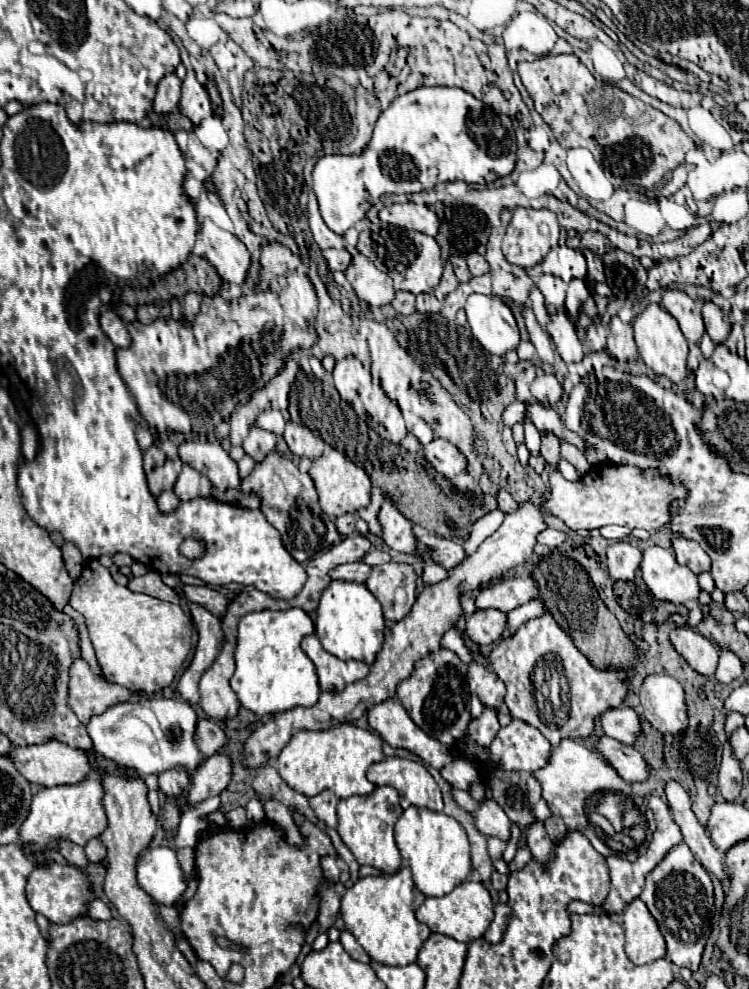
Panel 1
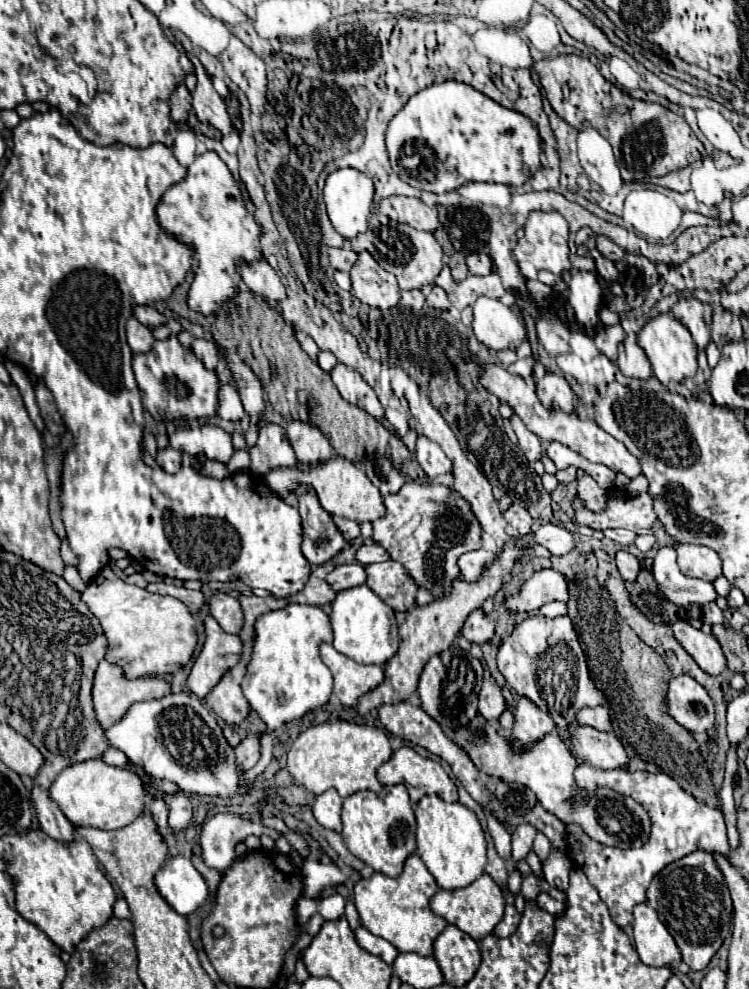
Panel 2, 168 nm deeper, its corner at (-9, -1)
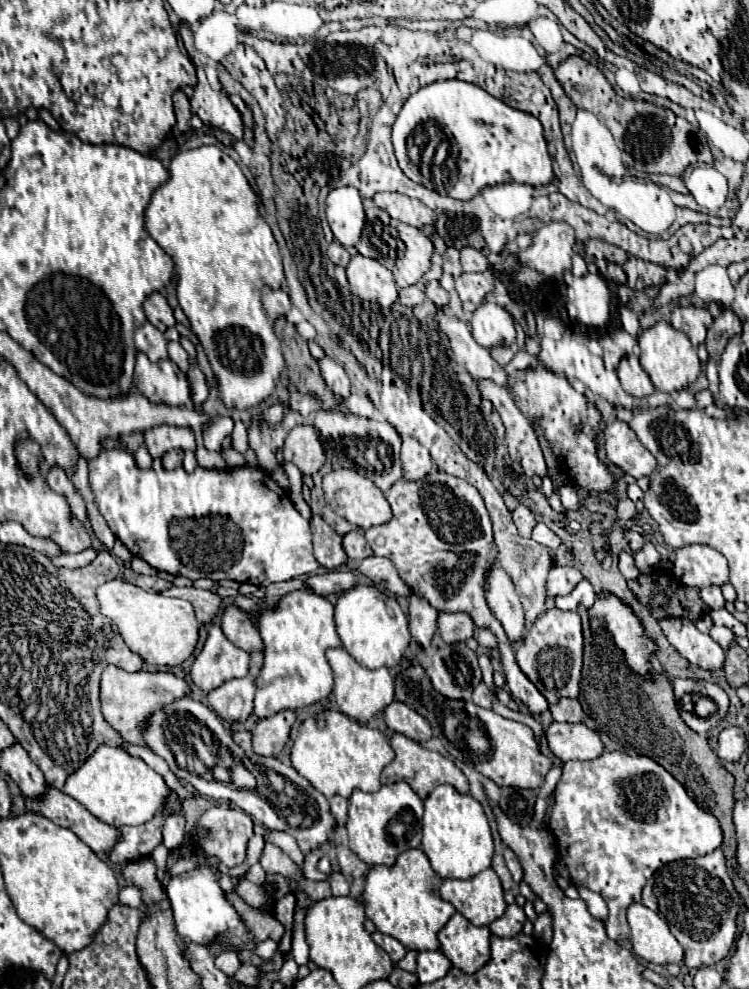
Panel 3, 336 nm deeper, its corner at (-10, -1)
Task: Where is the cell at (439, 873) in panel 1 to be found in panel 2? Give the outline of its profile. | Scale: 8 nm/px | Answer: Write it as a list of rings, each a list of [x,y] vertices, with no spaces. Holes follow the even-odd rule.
[[[424,796],[416,804],[416,854],[444,890],[458,890],[482,876],[486,866],[486,838],[472,810],[454,802],[446,804],[438,796]]]

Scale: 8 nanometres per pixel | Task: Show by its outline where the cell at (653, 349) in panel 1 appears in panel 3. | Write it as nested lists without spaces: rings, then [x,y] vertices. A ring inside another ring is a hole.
[[[659,322],[639,334],[639,348],[641,348],[641,366],[649,374],[651,382],[661,392],[675,392],[683,390],[689,384],[693,384],[701,372],[701,362],[697,358],[697,348],[691,344],[691,340],[677,332],[669,322]]]

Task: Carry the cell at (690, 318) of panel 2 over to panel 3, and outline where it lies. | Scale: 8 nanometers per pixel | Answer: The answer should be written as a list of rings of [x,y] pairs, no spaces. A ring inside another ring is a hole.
[[[679,306],[671,314],[671,326],[683,334],[689,336],[689,340],[695,346],[701,346],[705,342],[707,328],[713,323],[712,315],[707,308],[697,306]]]

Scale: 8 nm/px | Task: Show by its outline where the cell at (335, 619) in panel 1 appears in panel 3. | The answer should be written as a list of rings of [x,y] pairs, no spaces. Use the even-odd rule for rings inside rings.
[[[355,586],[343,592],[335,604],[335,624],[337,634],[343,642],[343,648],[369,670],[375,668],[393,668],[399,666],[407,646],[409,646],[409,628],[407,617],[397,600],[377,590],[375,586]]]

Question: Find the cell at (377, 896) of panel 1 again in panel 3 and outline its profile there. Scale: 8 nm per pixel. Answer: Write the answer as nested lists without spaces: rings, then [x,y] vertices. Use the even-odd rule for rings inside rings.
[[[405,850],[397,856],[397,862],[393,866],[373,866],[367,874],[363,890],[367,918],[375,922],[379,932],[391,934],[409,950],[437,950],[437,932],[457,912],[453,904],[439,896],[441,884],[443,878],[431,868],[429,858],[423,850]]]

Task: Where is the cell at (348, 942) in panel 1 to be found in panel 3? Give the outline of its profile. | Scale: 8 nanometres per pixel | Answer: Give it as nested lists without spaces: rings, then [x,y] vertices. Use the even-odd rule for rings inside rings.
[[[373,932],[371,936],[373,936],[375,944],[379,944],[379,946],[391,956],[391,960],[393,960],[395,964],[407,954],[407,948],[405,948],[399,940],[395,940],[393,936],[387,936],[387,934],[383,934],[383,932]]]

